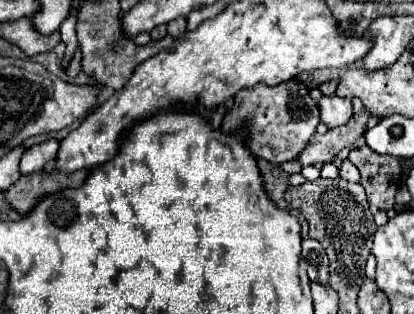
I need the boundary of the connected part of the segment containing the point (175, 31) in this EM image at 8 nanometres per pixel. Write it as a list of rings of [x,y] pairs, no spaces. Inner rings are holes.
[[[177,17],[173,23],[169,23],[167,25],[167,31],[169,31],[169,35],[171,37],[175,37],[175,39],[179,39],[179,37],[183,37],[185,33],[187,33],[187,19],[185,17]]]

